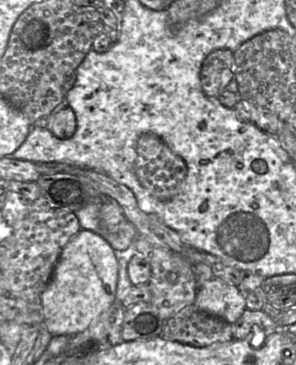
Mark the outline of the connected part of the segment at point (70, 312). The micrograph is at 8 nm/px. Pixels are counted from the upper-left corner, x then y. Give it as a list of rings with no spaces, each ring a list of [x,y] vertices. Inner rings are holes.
[[[81,229],[64,247],[41,295],[43,324],[53,336],[72,337],[115,302],[118,262],[114,249],[100,235]]]

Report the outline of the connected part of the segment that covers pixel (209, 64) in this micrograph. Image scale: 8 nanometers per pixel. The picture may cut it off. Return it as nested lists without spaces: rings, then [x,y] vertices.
[[[229,49],[211,52],[203,61],[200,80],[207,97],[218,96],[226,89],[234,77],[234,54]]]

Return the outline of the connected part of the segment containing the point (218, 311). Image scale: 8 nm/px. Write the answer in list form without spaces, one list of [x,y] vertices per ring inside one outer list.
[[[212,278],[198,289],[194,304],[202,312],[233,324],[246,309],[246,298],[239,287]]]

